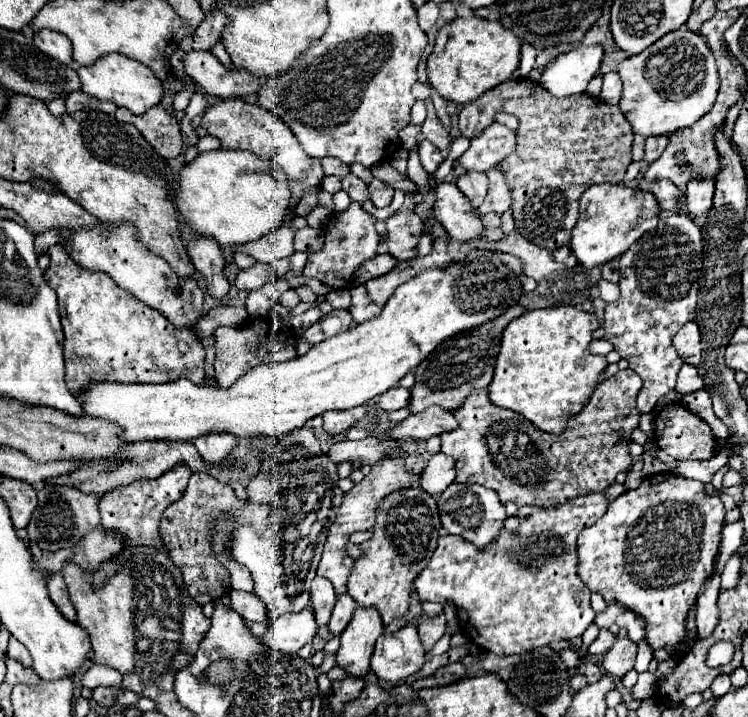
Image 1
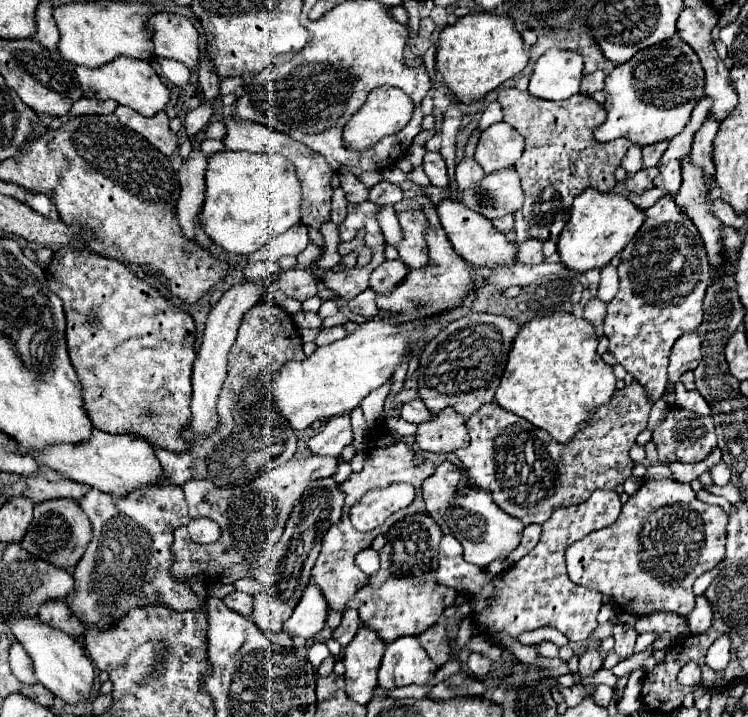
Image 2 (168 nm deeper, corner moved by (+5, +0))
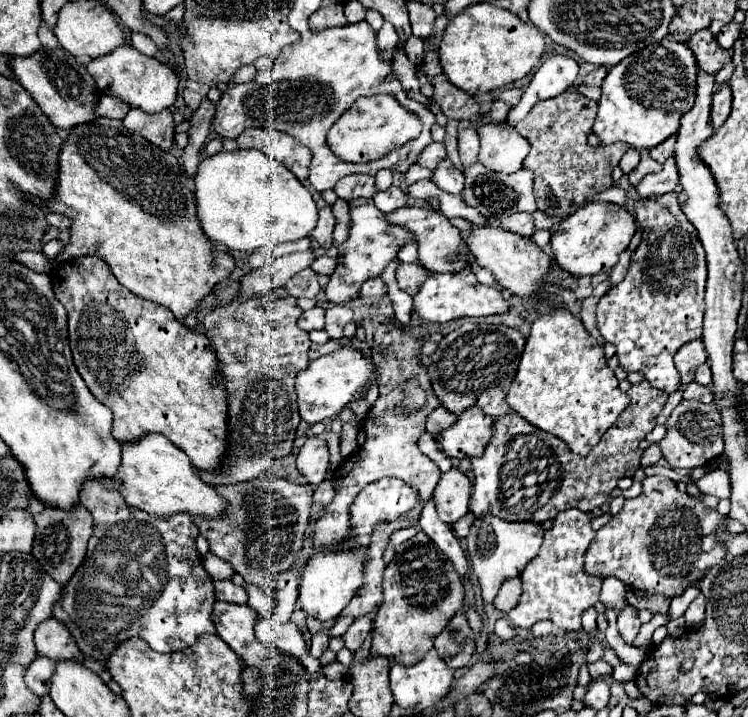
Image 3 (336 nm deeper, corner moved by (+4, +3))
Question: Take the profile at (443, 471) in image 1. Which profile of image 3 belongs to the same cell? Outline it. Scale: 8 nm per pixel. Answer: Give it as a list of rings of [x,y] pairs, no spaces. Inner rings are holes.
[[[451,469],[443,473],[441,481],[437,483],[433,499],[439,519],[445,523],[455,523],[469,511],[471,481],[459,469]]]

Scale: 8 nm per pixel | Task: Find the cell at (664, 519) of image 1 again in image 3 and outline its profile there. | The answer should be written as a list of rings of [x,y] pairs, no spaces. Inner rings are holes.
[[[647,477],[641,495],[625,499],[623,509],[597,531],[593,545],[585,553],[585,569],[591,575],[613,575],[633,591],[677,597],[723,559],[725,547],[717,543],[715,529],[721,523],[729,527],[729,521],[729,517],[721,517],[703,501],[681,493],[671,479]]]

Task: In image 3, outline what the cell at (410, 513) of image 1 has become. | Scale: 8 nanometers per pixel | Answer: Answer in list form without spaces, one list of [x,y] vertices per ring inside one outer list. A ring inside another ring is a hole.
[[[419,531],[413,539],[397,547],[397,555],[383,575],[383,595],[381,609],[373,619],[371,655],[393,657],[403,665],[415,665],[419,657],[433,649],[433,639],[463,607],[465,589],[463,579],[457,575],[449,559],[425,533]]]

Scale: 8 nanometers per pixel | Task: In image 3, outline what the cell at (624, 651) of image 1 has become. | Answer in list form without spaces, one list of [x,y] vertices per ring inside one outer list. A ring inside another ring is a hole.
[[[627,605],[621,613],[619,613],[619,621],[617,621],[617,629],[621,633],[621,637],[625,639],[625,643],[631,643],[639,629],[641,629],[641,621],[639,621],[639,611],[631,605]]]

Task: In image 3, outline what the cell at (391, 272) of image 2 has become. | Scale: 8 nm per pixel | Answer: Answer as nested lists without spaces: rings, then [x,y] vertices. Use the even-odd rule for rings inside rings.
[[[399,263],[397,285],[399,285],[399,289],[413,295],[413,293],[417,293],[417,289],[421,289],[421,285],[425,283],[425,279],[429,275],[431,273],[425,271],[425,267],[421,267],[419,263]]]

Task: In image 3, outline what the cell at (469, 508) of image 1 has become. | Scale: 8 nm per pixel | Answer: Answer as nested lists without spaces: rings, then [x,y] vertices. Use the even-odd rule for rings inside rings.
[[[485,515],[475,519],[475,525],[471,527],[469,537],[465,539],[465,549],[471,559],[471,567],[479,579],[481,595],[485,603],[493,603],[495,595],[499,593],[501,585],[507,579],[519,577],[521,569],[537,557],[541,541],[543,541],[545,529],[539,523],[507,523],[495,515]]]

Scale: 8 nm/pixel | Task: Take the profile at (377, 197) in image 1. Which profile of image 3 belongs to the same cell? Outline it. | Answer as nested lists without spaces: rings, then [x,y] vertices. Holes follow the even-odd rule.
[[[391,187],[387,191],[377,191],[373,197],[373,203],[377,205],[377,209],[381,209],[383,213],[391,213],[395,209],[401,209],[407,205],[407,195],[405,191],[401,191],[399,187]]]

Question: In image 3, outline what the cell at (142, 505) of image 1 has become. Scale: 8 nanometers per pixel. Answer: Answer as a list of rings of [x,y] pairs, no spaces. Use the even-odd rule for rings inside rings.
[[[87,481],[81,493],[81,503],[93,515],[93,535],[89,539],[83,565],[61,591],[61,607],[71,619],[71,635],[75,637],[83,655],[89,655],[97,661],[107,661],[117,645],[133,637],[141,637],[153,651],[171,653],[191,647],[199,635],[215,635],[215,623],[211,621],[215,603],[213,581],[203,569],[201,557],[195,549],[195,537],[199,535],[199,529],[189,515],[159,519],[125,505],[125,499],[117,487],[97,481]]]

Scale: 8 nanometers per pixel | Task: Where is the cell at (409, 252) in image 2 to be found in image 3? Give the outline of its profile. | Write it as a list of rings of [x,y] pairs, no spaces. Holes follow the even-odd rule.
[[[403,207],[403,209],[389,213],[387,217],[389,217],[391,225],[401,225],[415,235],[417,245],[419,245],[419,263],[425,269],[429,269],[431,273],[455,273],[455,271],[461,271],[465,267],[475,265],[475,257],[473,257],[473,253],[469,253],[467,241],[463,239],[461,231],[455,229],[443,213],[433,211],[429,207],[425,207],[425,209]]]

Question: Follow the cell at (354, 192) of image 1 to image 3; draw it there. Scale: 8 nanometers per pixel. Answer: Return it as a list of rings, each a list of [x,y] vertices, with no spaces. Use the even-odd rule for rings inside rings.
[[[347,175],[337,181],[333,191],[341,199],[351,201],[357,197],[373,197],[377,189],[375,189],[375,179],[371,175]]]

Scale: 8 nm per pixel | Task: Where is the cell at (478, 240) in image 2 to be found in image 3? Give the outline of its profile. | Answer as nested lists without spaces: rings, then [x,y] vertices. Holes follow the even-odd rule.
[[[491,225],[475,227],[475,231],[465,235],[465,239],[469,243],[471,253],[477,259],[477,265],[489,269],[495,275],[495,281],[503,289],[523,299],[533,297],[539,291],[539,287],[543,285],[547,273],[551,271],[551,257],[541,247],[537,247],[531,239],[505,231],[501,227],[491,227]]]

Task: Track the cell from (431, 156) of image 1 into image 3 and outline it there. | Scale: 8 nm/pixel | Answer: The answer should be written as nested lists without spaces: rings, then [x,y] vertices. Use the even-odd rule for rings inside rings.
[[[443,159],[437,169],[433,171],[433,179],[431,179],[439,189],[447,191],[447,193],[453,193],[453,195],[459,195],[461,189],[465,187],[465,177],[463,177],[463,171],[455,169],[453,163],[449,163],[447,159]]]

